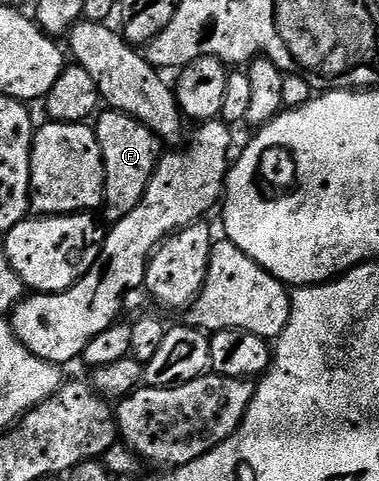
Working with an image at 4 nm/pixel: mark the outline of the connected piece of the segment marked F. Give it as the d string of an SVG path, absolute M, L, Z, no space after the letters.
M101 112L95 118L94 128L104 156L104 205L115 215L134 211L156 170L156 162L162 156L161 142L148 126L125 113Z

